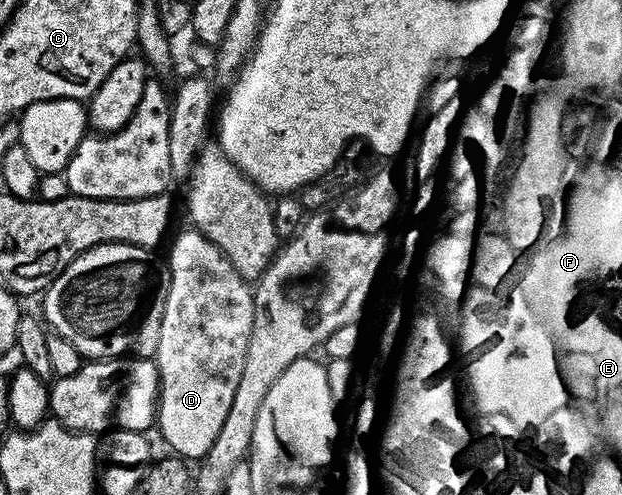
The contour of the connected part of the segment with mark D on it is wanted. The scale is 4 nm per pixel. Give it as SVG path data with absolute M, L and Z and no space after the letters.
M196 229L181 231L168 244L169 259L167 258L167 297L163 305L163 321L159 325L159 343L155 352L157 372L161 375L161 394L157 400L156 426L161 426L161 435L165 443L170 447L170 452L184 457L186 460L204 460L205 455L215 445L215 437L219 437L219 429L223 429L223 421L227 421L227 413L231 410L231 401L235 401L235 388L239 386L240 374L243 373L243 365L246 363L247 345L251 341L251 325L253 324L253 287L239 273L235 273L235 265L227 261L227 257L210 241L206 235Z

